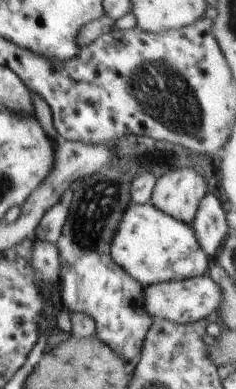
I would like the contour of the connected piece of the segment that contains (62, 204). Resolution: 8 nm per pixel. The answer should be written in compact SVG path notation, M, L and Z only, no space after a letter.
M69 188L63 194L59 203L56 203L56 206L53 206L42 217L40 224L35 230L36 239L57 244L60 235L62 235L62 229L68 216L68 209L70 209L70 201L73 194L72 188Z

